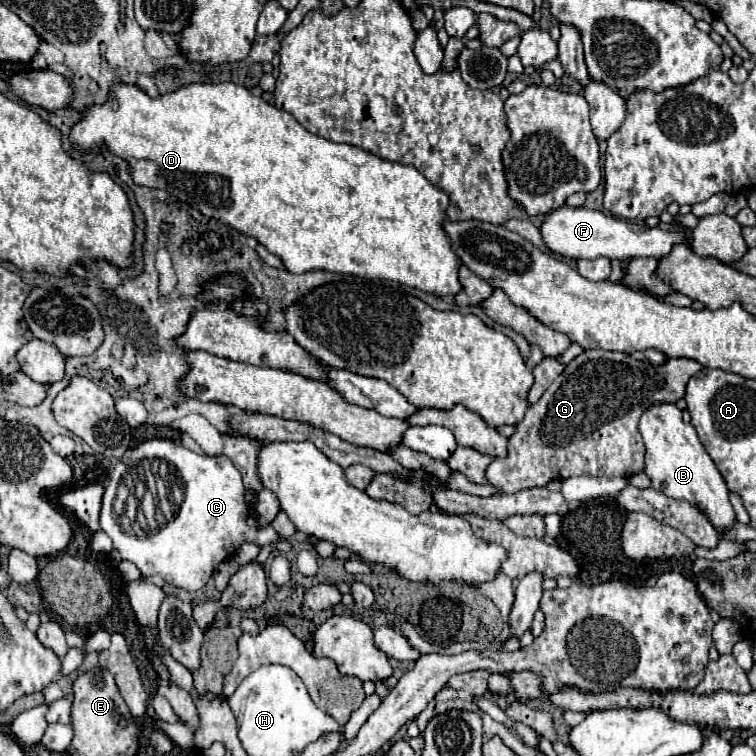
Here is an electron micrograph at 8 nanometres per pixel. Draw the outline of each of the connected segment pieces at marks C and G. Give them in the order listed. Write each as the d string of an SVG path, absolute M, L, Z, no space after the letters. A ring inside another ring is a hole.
M147 440L133 448L113 472L113 480L103 496L101 510L101 528L113 540L113 546L121 552L123 560L133 562L143 576L159 574L167 584L195 592L207 584L213 576L213 570L219 562L233 556L243 542L255 542L257 546L269 546L279 542L279 534L267 526L257 530L255 518L249 514L249 504L245 500L245 486L239 470L227 456L207 456L195 454L189 448L175 444L173 440ZM143 458L161 458L161 470L167 474L165 484L169 498L181 498L181 506L171 522L161 530L147 536L135 536L121 530L119 522L113 516L113 500L119 478L135 462Z
M583 350L573 358L565 370L543 392L537 404L531 404L525 418L515 426L513 436L507 438L507 456L495 458L485 478L503 494L513 494L527 488L543 488L551 480L565 480L571 476L597 476L597 478L631 478L645 470L645 446L639 436L637 424L645 408L657 402L677 402L685 396L685 386L693 374L701 370L695 360L669 358L663 366L639 362L625 352Z

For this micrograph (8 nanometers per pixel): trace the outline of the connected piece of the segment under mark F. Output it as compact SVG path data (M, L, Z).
M567 204L549 210L541 222L541 238L545 246L561 254L565 258L573 260L595 260L595 258L611 258L611 260L623 260L623 258L637 258L637 256L653 256L663 258L671 252L673 244L685 242L683 232L665 232L661 228L649 228L639 226L635 222L627 222L621 218L613 218L609 214L603 214L599 210L587 210L587 208L571 208Z

